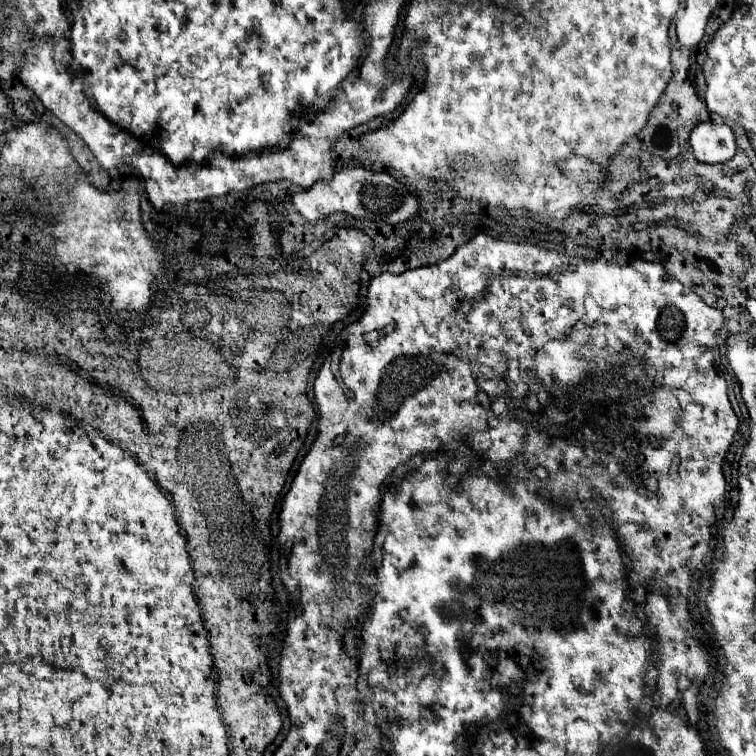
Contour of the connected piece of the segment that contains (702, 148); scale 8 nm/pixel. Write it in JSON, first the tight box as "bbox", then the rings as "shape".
{"bbox":[688,123,736,163],"shape":[[[700,123],[692,129],[688,145],[702,163],[724,163],[736,153],[734,133],[724,123]]]}

